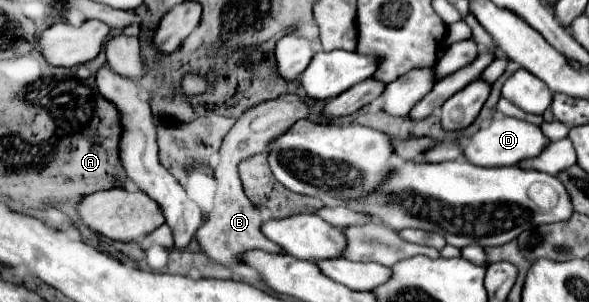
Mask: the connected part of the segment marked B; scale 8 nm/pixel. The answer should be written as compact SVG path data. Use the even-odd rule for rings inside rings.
M281 95L273 101L265 101L253 109L245 111L237 119L233 129L227 133L227 137L223 139L223 145L219 151L219 163L213 167L213 177L217 183L215 203L213 203L209 217L205 219L205 223L195 233L195 239L199 241L201 249L217 263L243 265L241 255L247 251L253 251L253 249L261 249L261 251L269 251L269 253L285 253L277 243L269 241L261 233L261 225L263 225L261 209L257 209L245 197L239 175L237 175L237 163L243 161L245 157L261 153L263 147L267 147L275 137L279 137L279 133L285 133L295 121L299 121L307 115L309 115L309 107L297 95Z

